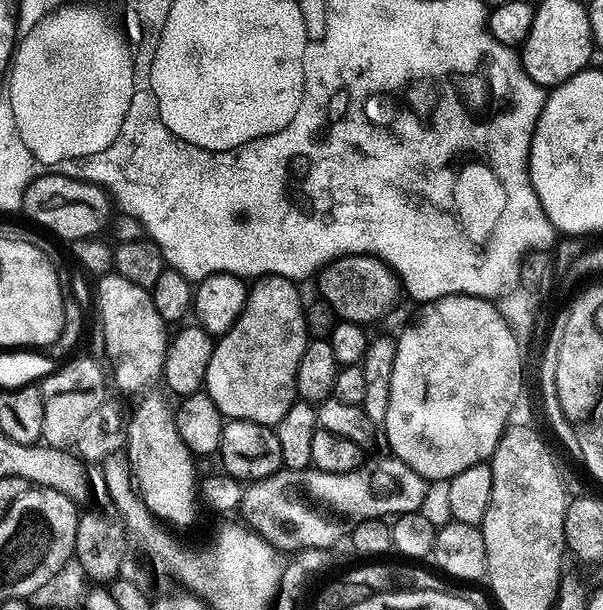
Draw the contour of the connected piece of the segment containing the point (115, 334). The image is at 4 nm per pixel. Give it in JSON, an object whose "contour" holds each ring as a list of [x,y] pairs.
{"contour":[[[118,272],[105,273],[103,277],[95,282],[96,284],[96,309],[100,312],[100,329],[104,332],[104,349],[108,352],[108,357],[112,360],[110,373],[116,376],[116,385],[124,393],[136,393],[139,389],[144,389],[147,385],[159,382],[164,375],[164,360],[170,340],[169,326],[158,315],[158,307],[154,307],[154,299],[151,292],[138,283],[130,283]]]}

